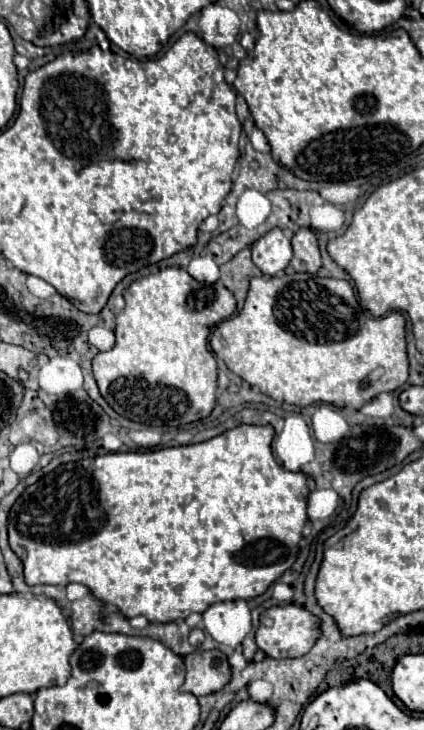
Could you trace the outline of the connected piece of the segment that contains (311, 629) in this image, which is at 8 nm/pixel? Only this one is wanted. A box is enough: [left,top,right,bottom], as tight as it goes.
[255,604,321,658]

